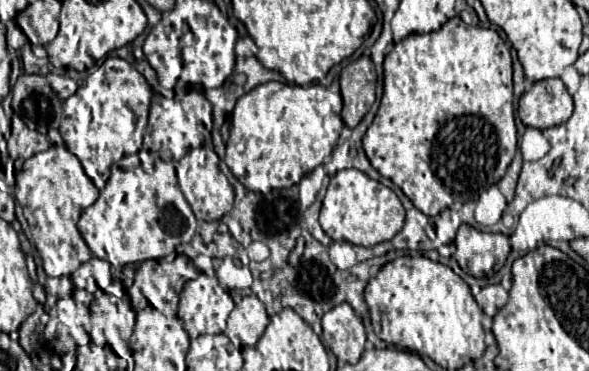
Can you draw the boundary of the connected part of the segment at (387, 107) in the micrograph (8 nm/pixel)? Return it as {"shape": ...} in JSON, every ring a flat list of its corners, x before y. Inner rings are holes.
{"shape":[[459,17,449,19,445,25,441,25,439,31,423,33,423,35,409,35,403,41,395,43,395,47,385,55,383,63,383,97,379,111,369,125,367,133,363,135,363,149,371,161,371,165,387,179,391,179,411,201,419,211,425,211,425,215,433,217,439,215,443,209,447,209,451,203,467,203,477,199,477,195,485,189,497,183,507,165,511,163,515,151,517,151,517,129,515,129,515,115,513,115,513,69,511,69,511,53,509,45,499,37,497,31,485,29,485,27,473,27,465,25]]}

